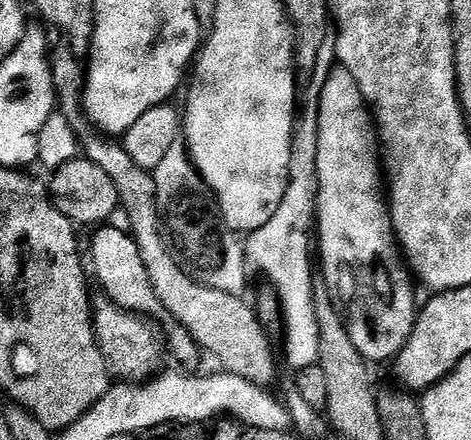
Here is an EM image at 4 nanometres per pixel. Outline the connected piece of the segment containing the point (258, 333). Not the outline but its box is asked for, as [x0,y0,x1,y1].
[50,54,276,386]

